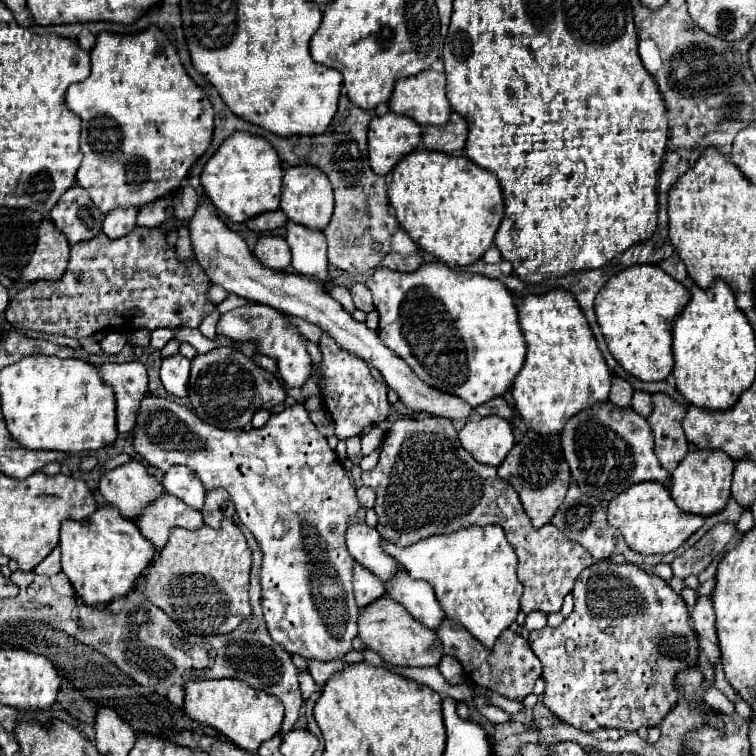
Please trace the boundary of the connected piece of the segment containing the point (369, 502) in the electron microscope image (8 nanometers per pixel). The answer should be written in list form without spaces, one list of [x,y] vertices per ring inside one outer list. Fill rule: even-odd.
[[[360,487],[358,489],[358,501],[364,509],[370,509],[374,507],[374,501],[376,501],[376,493],[370,489],[370,487]]]

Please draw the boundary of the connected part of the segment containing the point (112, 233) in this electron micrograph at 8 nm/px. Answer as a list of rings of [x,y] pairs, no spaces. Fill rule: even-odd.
[[[112,209],[106,213],[102,229],[110,239],[120,239],[136,227],[136,215],[138,209]]]

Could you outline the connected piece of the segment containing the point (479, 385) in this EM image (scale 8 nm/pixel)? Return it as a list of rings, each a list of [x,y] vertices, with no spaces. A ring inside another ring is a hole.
[[[436,261],[436,263],[424,263],[416,273],[396,273],[396,271],[390,271],[386,267],[380,267],[374,271],[372,277],[366,279],[366,287],[372,291],[372,297],[374,297],[374,307],[376,311],[380,313],[380,327],[378,327],[378,335],[380,339],[384,341],[384,345],[388,349],[392,349],[400,359],[404,359],[408,363],[408,367],[430,387],[434,389],[440,389],[444,393],[450,393],[450,395],[456,395],[464,401],[468,401],[472,407],[478,407],[478,405],[484,405],[488,403],[492,397],[502,397],[510,387],[512,387],[512,381],[514,377],[520,373],[522,365],[524,365],[524,357],[526,357],[526,341],[524,341],[524,335],[520,331],[520,325],[518,325],[518,311],[516,311],[516,305],[514,305],[514,299],[512,299],[512,293],[496,279],[486,279],[486,277],[480,277],[480,275],[472,275],[472,273],[464,273],[464,271],[454,271],[450,267],[446,267],[444,263]]]

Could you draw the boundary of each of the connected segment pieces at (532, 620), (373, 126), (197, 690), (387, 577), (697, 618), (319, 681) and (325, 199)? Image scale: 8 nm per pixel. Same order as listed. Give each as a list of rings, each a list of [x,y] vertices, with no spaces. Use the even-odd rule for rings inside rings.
[[[534,611],[534,613],[530,613],[530,615],[526,617],[524,627],[526,627],[528,631],[532,631],[532,629],[540,629],[540,627],[546,627],[546,615],[544,615],[542,611]]]
[[[388,111],[382,117],[374,117],[370,123],[370,131],[368,131],[368,151],[370,151],[370,165],[378,175],[388,175],[396,163],[410,155],[412,151],[416,151],[422,143],[422,127],[412,121],[410,117],[404,115],[396,115],[392,111]]]
[[[232,679],[192,681],[184,689],[186,689],[184,713],[190,719],[210,725],[212,729],[216,729],[220,735],[224,735],[244,751],[254,753],[264,741],[280,733],[284,719],[284,707],[280,705],[280,701],[276,701],[276,697],[268,693],[254,691],[242,681],[232,681]]]
[[[354,523],[348,527],[346,543],[350,555],[362,563],[372,575],[376,575],[382,583],[392,581],[392,577],[400,571],[398,563],[380,547],[380,533],[364,523]]]
[[[698,597],[698,603],[692,611],[692,625],[698,637],[710,639],[712,643],[718,643],[716,629],[714,629],[714,607],[710,597]]]
[[[308,661],[310,665],[310,675],[314,679],[314,683],[318,687],[324,687],[328,681],[328,677],[332,677],[332,673],[340,673],[344,667],[348,667],[346,661],[330,661],[330,663],[322,663],[322,661]]]
[[[310,165],[286,169],[280,209],[286,213],[286,217],[290,221],[304,225],[308,229],[322,231],[330,223],[332,211],[334,211],[334,195],[332,195],[332,187],[330,187],[328,177],[324,177],[324,173],[320,173],[320,169],[314,169]]]

